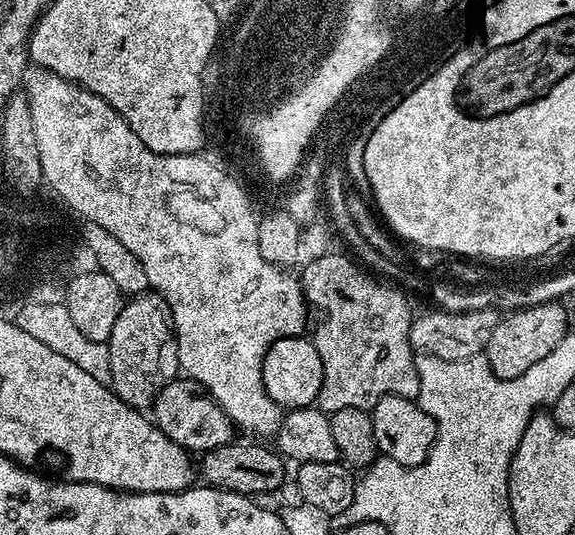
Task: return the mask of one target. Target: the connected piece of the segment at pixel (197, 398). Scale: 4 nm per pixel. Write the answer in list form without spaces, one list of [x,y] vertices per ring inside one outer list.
[[[189,379],[170,381],[158,392],[152,406],[152,420],[160,431],[164,431],[164,435],[168,435],[168,439],[172,439],[172,443],[194,455],[224,447],[235,440],[236,426],[229,415],[201,385]]]

